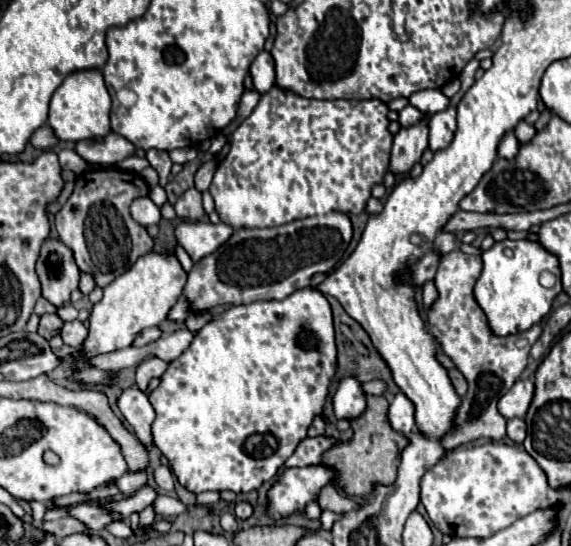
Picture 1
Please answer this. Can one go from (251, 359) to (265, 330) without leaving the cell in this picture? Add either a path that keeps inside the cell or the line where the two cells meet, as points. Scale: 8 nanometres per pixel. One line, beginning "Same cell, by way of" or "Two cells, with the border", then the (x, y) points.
Same cell, by way of (254, 352)

